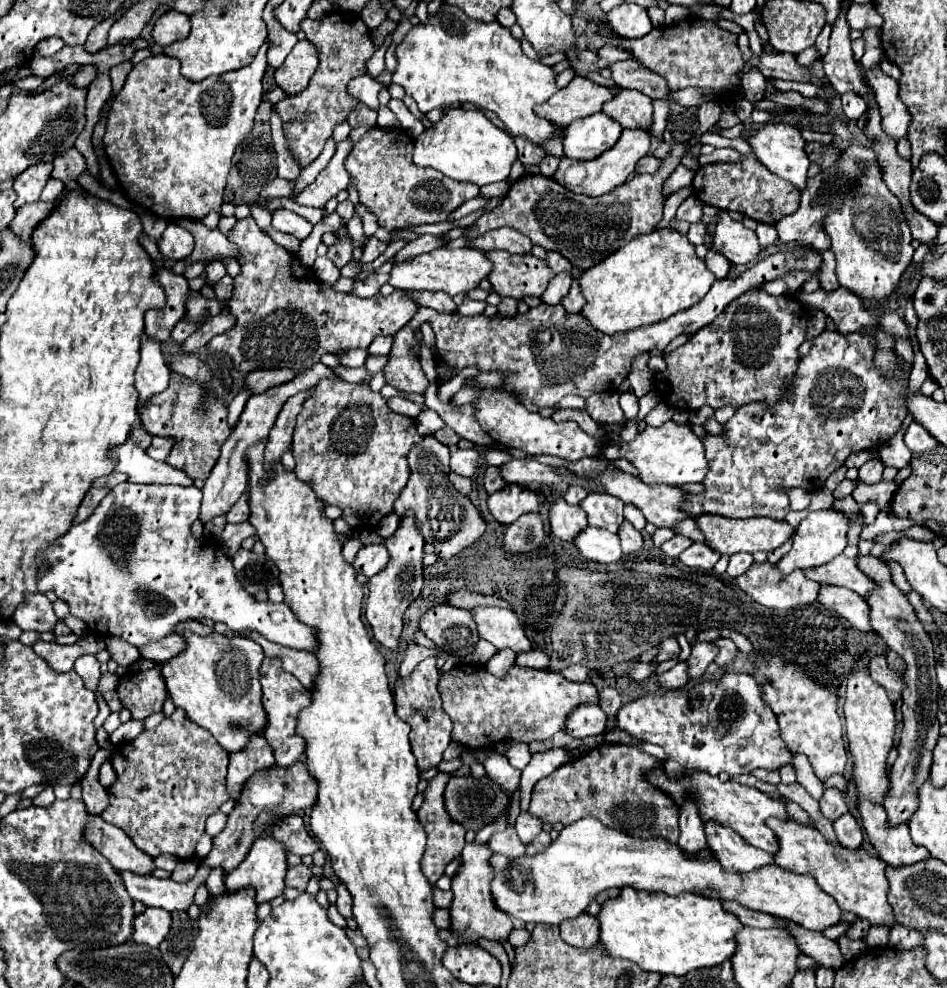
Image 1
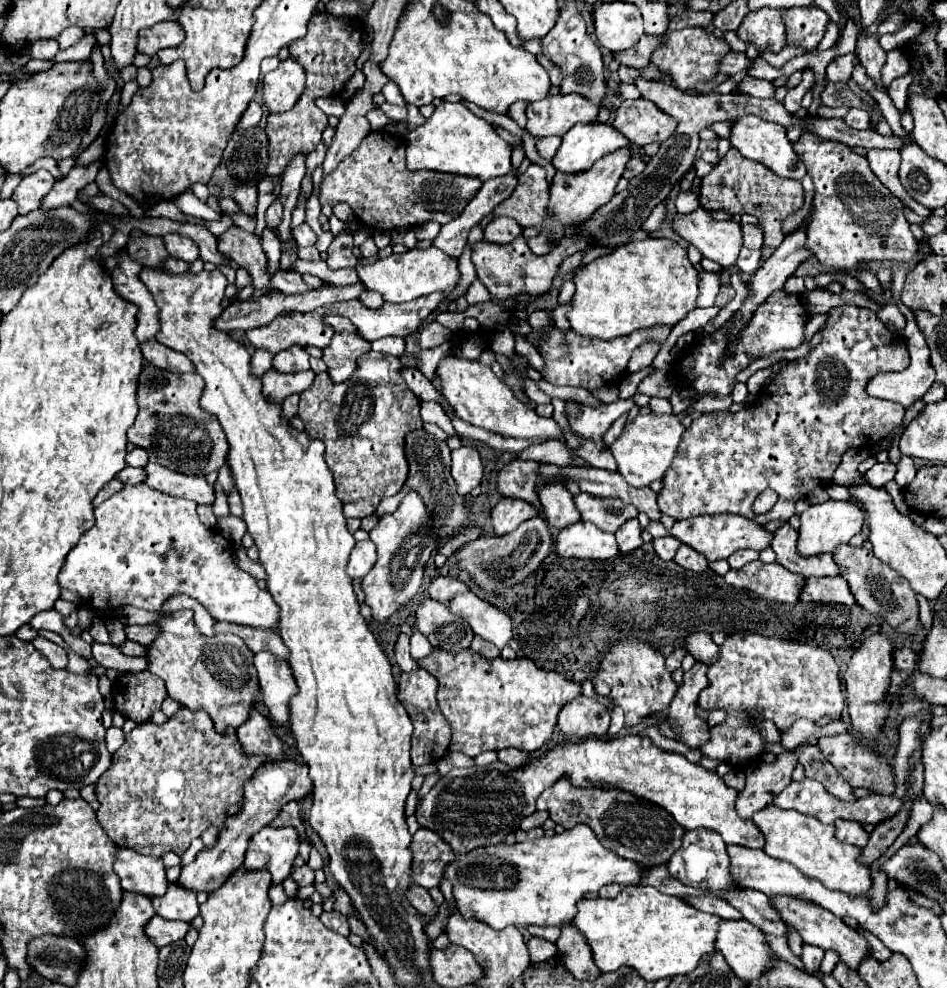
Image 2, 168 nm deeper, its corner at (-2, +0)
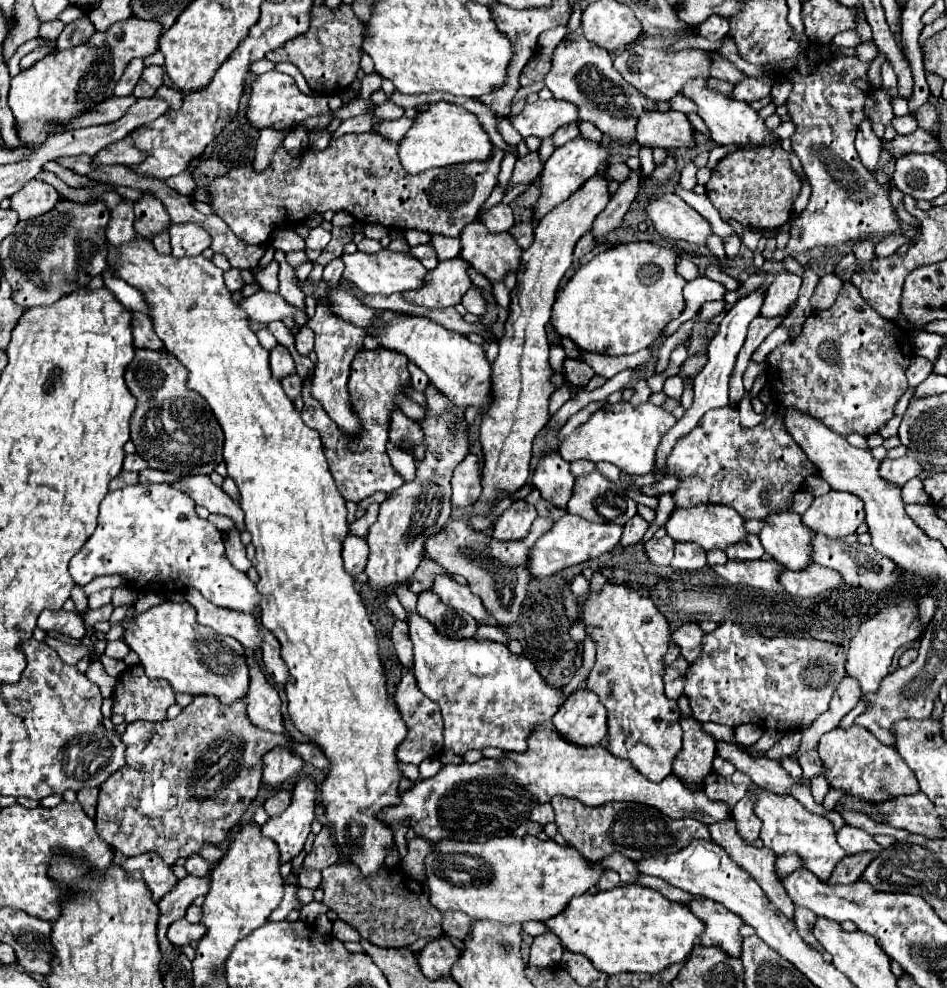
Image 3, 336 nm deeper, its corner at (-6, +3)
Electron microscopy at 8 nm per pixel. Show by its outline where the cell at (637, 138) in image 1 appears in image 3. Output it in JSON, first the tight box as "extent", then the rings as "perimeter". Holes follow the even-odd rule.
{"extent":[469,170,611,532],"perimeter":[[[607,170],[589,178],[577,192],[573,192],[573,196],[569,196],[569,200],[565,200],[565,204],[553,208],[549,216],[543,216],[535,228],[535,242],[523,254],[523,266],[517,272],[517,288],[511,292],[511,312],[505,322],[505,334],[499,340],[499,356],[493,362],[493,404],[483,414],[481,422],[481,446],[485,456],[481,478],[483,492],[469,518],[477,532],[487,532],[491,528],[489,510],[497,492],[515,492],[525,484],[529,476],[533,438],[549,420],[547,400],[555,388],[549,382],[553,370],[549,366],[549,340],[545,326],[551,320],[551,306],[561,278],[573,264],[571,252],[575,242],[591,230],[593,220],[611,198],[605,172]]]}

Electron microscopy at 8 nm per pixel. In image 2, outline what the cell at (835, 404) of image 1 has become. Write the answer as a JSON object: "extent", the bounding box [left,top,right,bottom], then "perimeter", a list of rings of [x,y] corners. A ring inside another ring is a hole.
{"extent":[657,305,909,525],"perimeter":[[[841,305],[827,313],[819,345],[803,359],[783,365],[773,381],[763,389],[757,403],[739,413],[713,411],[703,413],[683,433],[677,455],[663,475],[663,487],[657,493],[659,509],[673,519],[689,519],[695,515],[735,513],[763,525],[771,519],[787,521],[795,511],[795,501],[805,499],[815,487],[829,487],[841,455],[851,447],[869,449],[877,445],[887,433],[895,431],[905,415],[899,403],[867,395],[865,387],[877,373],[903,371],[909,365],[905,339],[893,335],[887,325],[871,309]],[[763,489],[775,489],[779,499],[765,515],[751,511],[753,501]]]}

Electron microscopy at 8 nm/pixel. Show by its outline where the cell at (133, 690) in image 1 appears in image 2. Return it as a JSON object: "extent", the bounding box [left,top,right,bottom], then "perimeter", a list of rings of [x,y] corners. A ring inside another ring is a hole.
{"extent":[113,671,165,723],"perimeter":[[[149,671],[121,673],[113,681],[115,711],[135,723],[151,719],[151,715],[161,709],[165,697],[165,683]]]}

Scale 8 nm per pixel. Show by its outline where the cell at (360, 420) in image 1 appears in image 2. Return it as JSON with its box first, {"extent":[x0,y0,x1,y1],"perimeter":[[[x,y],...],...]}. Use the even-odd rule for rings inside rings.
{"extent":[299,357,423,503],"perimeter":[[[385,357],[389,375],[379,381],[367,381],[349,377],[351,385],[373,385],[373,387],[333,387],[329,397],[315,397],[315,381],[301,393],[299,417],[309,427],[309,437],[325,443],[325,461],[335,477],[337,497],[343,503],[357,501],[361,497],[389,497],[401,491],[407,479],[405,459],[405,435],[423,425],[419,417],[419,399],[407,387],[399,369],[403,369],[399,357]]]}

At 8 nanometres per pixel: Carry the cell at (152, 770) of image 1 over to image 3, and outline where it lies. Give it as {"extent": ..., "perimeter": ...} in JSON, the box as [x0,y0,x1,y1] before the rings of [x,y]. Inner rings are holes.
{"extent":[97,696,329,866],"perimeter":[[[195,696],[175,720],[131,722],[121,740],[127,746],[125,766],[99,788],[97,834],[125,856],[157,852],[169,866],[179,856],[199,852],[203,844],[219,844],[229,836],[257,796],[263,756],[275,746],[287,748],[319,770],[329,768],[323,752],[311,742],[295,742],[287,734],[255,728],[247,720],[243,702],[225,706],[215,696]],[[203,772],[211,772],[211,790],[219,790],[213,798],[197,798],[191,792],[203,780]]]}

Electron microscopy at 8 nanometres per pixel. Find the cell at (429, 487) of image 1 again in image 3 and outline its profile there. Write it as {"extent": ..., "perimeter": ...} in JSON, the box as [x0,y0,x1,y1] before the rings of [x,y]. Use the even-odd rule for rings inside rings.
{"extent":[389,410,425,464],"perimeter":[[[401,410],[393,412],[391,426],[389,426],[389,440],[393,444],[399,444],[403,440],[415,444],[413,450],[411,450],[411,456],[413,456],[413,460],[417,464],[423,460],[423,454],[425,454],[425,436],[421,432],[421,426],[417,422],[409,420]]]}

